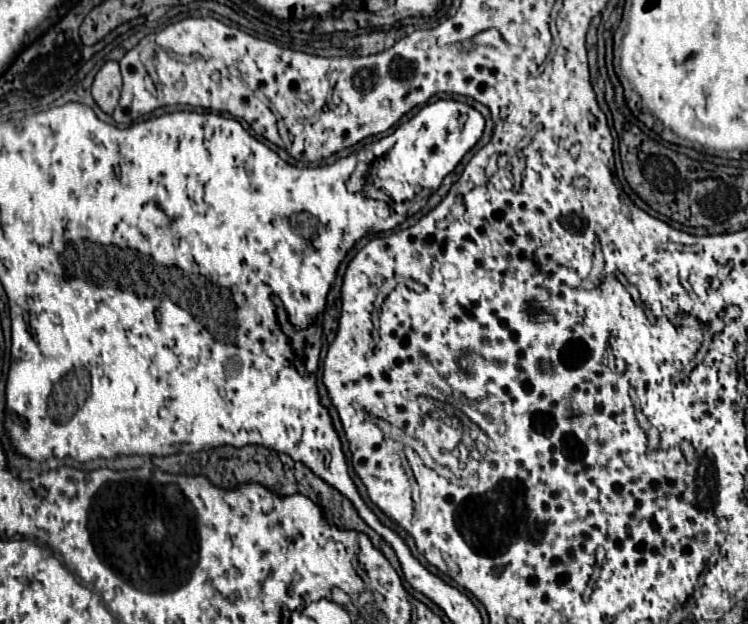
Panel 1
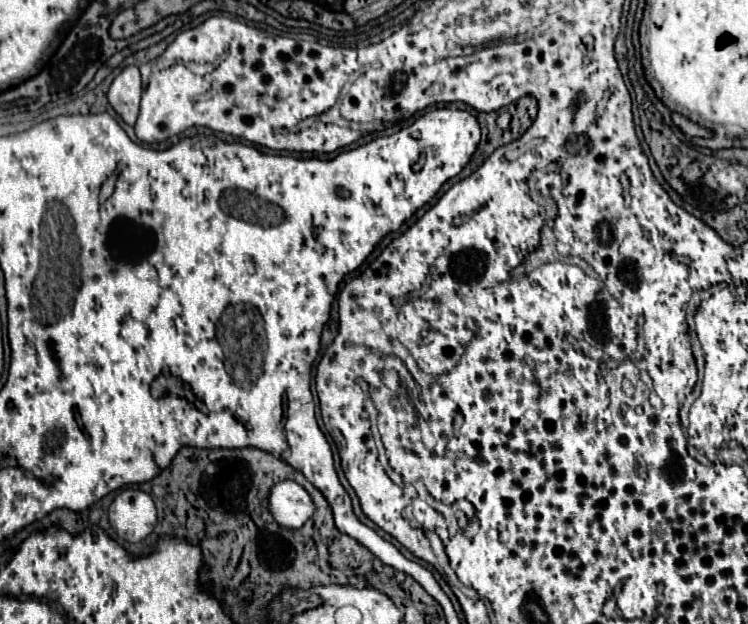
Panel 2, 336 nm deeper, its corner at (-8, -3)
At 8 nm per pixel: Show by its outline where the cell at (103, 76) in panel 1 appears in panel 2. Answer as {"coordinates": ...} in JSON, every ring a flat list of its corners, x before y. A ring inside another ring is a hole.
{"coordinates":[[126,66,114,78,108,90,110,106,130,126,136,122,136,116,138,116,140,94,142,94,142,84,140,84,140,72,136,66]]}

